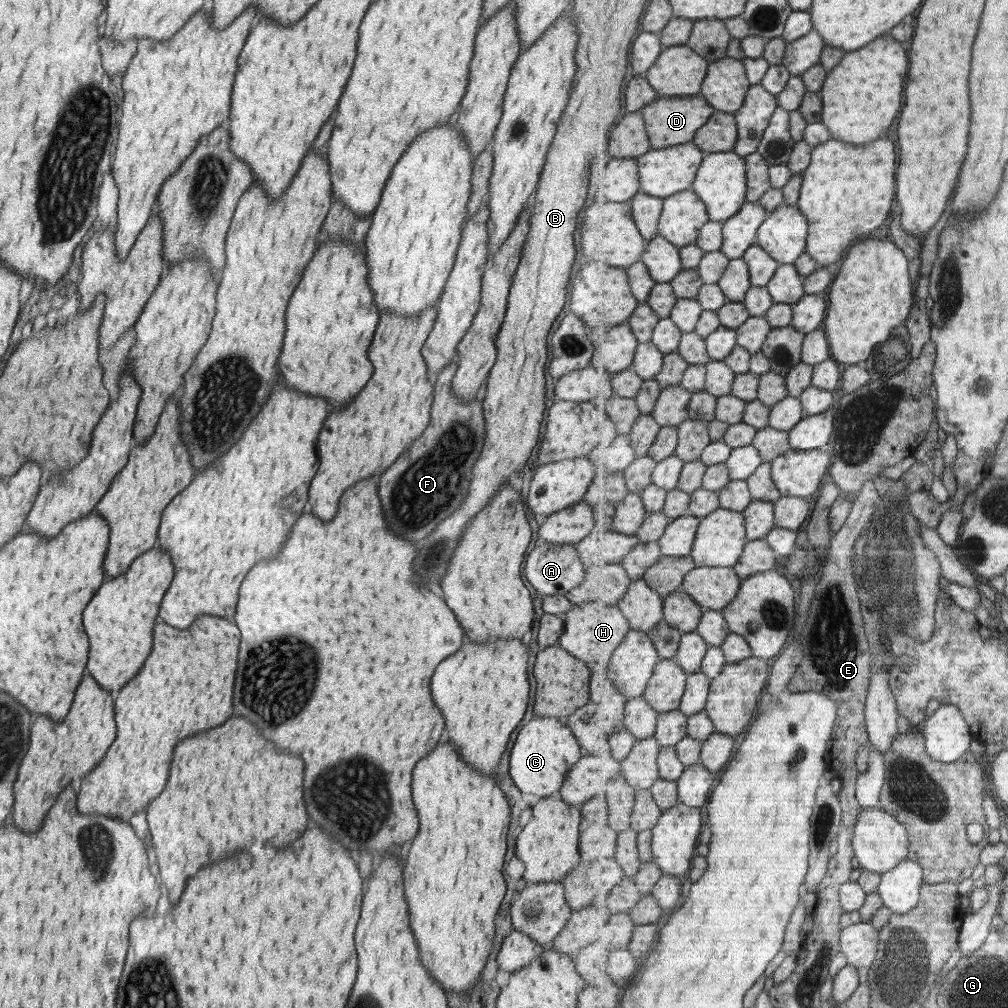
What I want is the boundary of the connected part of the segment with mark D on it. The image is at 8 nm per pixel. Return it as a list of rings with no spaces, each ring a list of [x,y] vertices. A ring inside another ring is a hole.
[[[704,94],[684,97],[661,95],[656,102],[648,104],[642,111],[649,126],[651,141],[656,149],[660,149],[693,142],[699,130],[711,121],[719,109]]]

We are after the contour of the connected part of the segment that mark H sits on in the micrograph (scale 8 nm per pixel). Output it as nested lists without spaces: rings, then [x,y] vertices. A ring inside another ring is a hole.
[[[584,602],[573,605],[564,616],[564,634],[560,636],[560,646],[568,650],[572,656],[584,661],[587,665],[596,667],[598,664],[611,664],[617,650],[626,642],[629,634],[634,630],[633,622],[620,608],[610,603]]]

